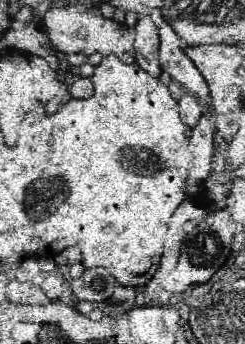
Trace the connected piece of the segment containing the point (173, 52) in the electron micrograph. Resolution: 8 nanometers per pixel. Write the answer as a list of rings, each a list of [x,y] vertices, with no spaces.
[[[168,22],[160,26],[160,66],[174,80],[184,84],[190,94],[200,96],[202,102],[208,102],[208,84],[196,64],[186,56],[182,40]]]

